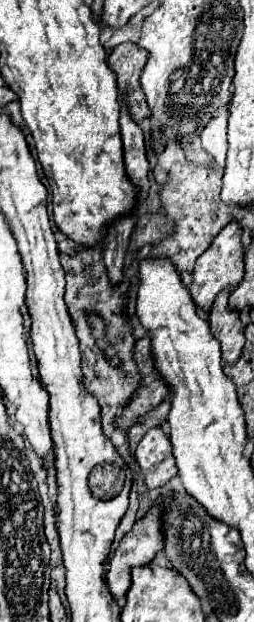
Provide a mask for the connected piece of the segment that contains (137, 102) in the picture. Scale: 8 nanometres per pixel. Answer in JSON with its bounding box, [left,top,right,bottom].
[108,42,152,122]

